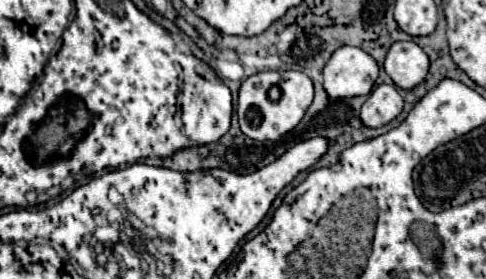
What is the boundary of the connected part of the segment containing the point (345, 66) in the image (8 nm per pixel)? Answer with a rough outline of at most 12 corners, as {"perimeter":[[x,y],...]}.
{"perimeter":[[338,48],[322,70],[332,98],[370,94],[376,60]]}

